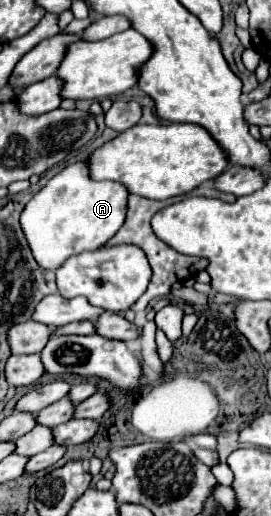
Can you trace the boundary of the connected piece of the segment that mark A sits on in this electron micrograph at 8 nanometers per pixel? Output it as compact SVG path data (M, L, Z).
M86 158L82 162L76 162L68 168L64 168L40 192L36 192L32 196L32 200L26 204L26 208L22 212L22 218L20 218L20 224L22 224L22 230L26 234L26 240L32 248L32 254L34 254L36 262L42 268L56 270L64 264L66 258L104 246L124 224L126 210L128 210L128 190L126 190L126 186L122 186L120 182L108 182L108 180L106 182L94 182L90 178L90 166L88 166L88 158Z

